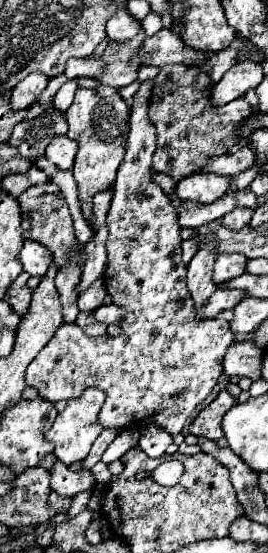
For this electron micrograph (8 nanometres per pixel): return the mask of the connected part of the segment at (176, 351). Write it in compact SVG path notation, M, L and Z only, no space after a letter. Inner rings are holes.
M153 81L141 83L139 91L133 97L131 109L131 131L127 139L127 155L123 165L119 167L115 193L111 201L111 209L107 213L109 241L107 247L107 267L103 273L107 293L113 297L115 305L125 309L119 321L117 337L85 337L83 329L75 323L63 323L53 339L39 351L39 355L31 361L27 369L27 385L37 387L39 395L47 401L69 401L81 397L81 393L89 387L103 389L107 399L99 413L99 421L103 429L125 431L137 429L141 425L157 425L165 429L171 437L179 435L185 421L193 415L197 405L205 401L205 397L217 385L217 379L223 373L223 357L227 349L235 343L229 323L223 319L207 319L199 321L195 317L193 301L187 289L187 265L181 261L181 229L177 225L177 211L171 205L171 199L163 193L159 185L151 181L151 157L155 151L155 127L147 117L149 97L151 97Z

